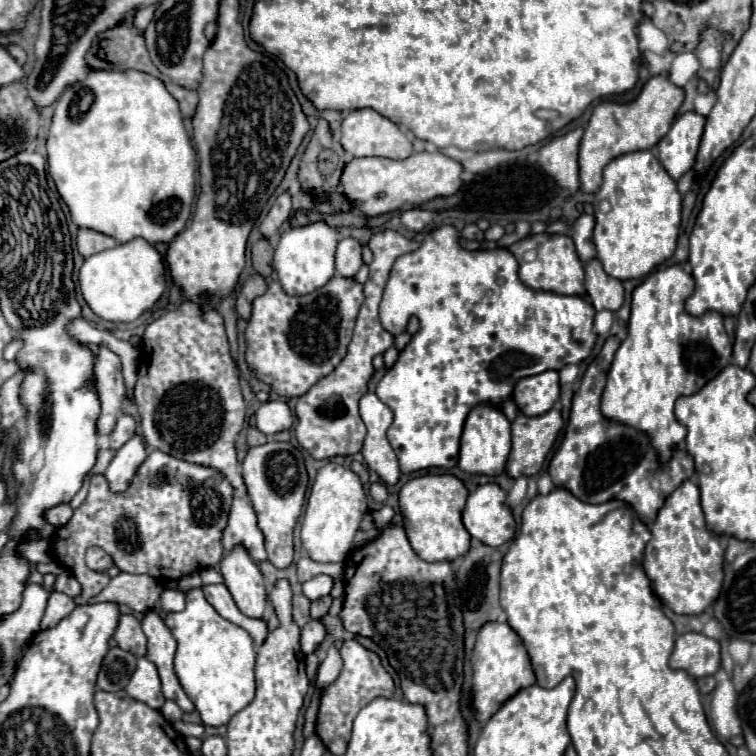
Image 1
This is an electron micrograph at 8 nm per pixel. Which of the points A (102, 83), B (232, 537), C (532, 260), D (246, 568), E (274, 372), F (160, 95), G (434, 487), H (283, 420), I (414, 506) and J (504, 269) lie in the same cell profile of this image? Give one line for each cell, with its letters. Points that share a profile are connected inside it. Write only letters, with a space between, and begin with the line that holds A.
A F
B
C
D
E
G I
H
J

